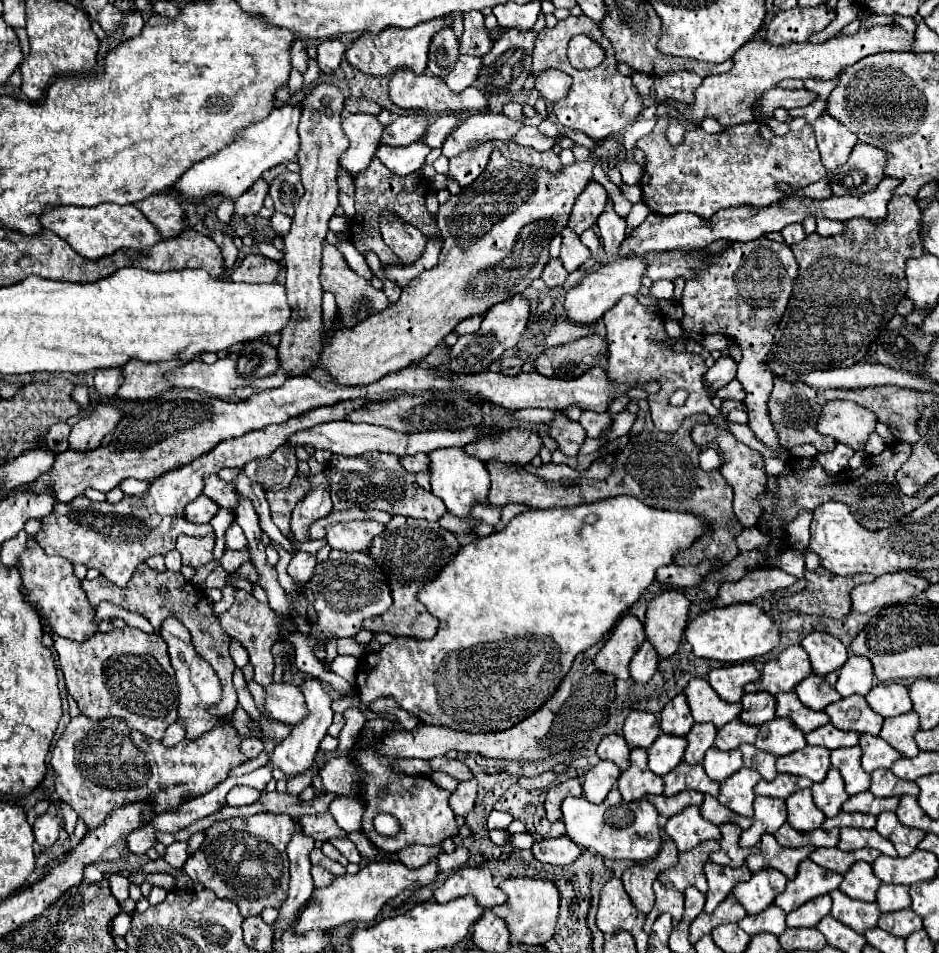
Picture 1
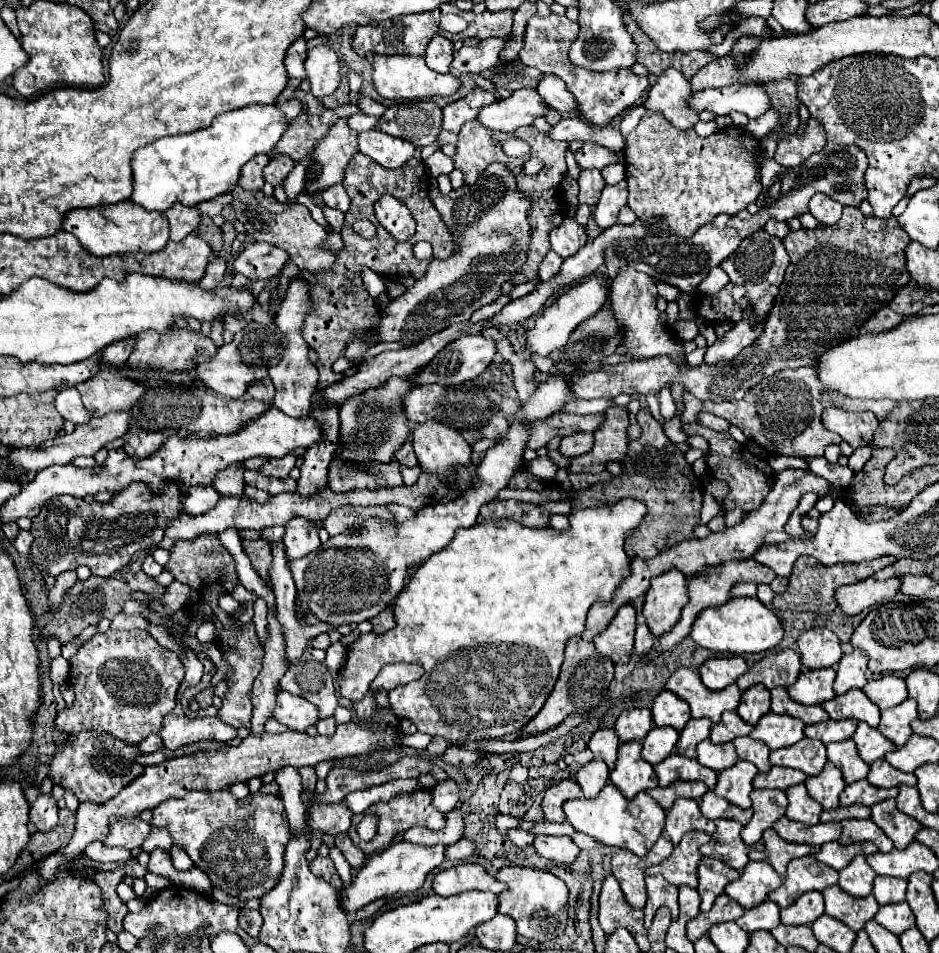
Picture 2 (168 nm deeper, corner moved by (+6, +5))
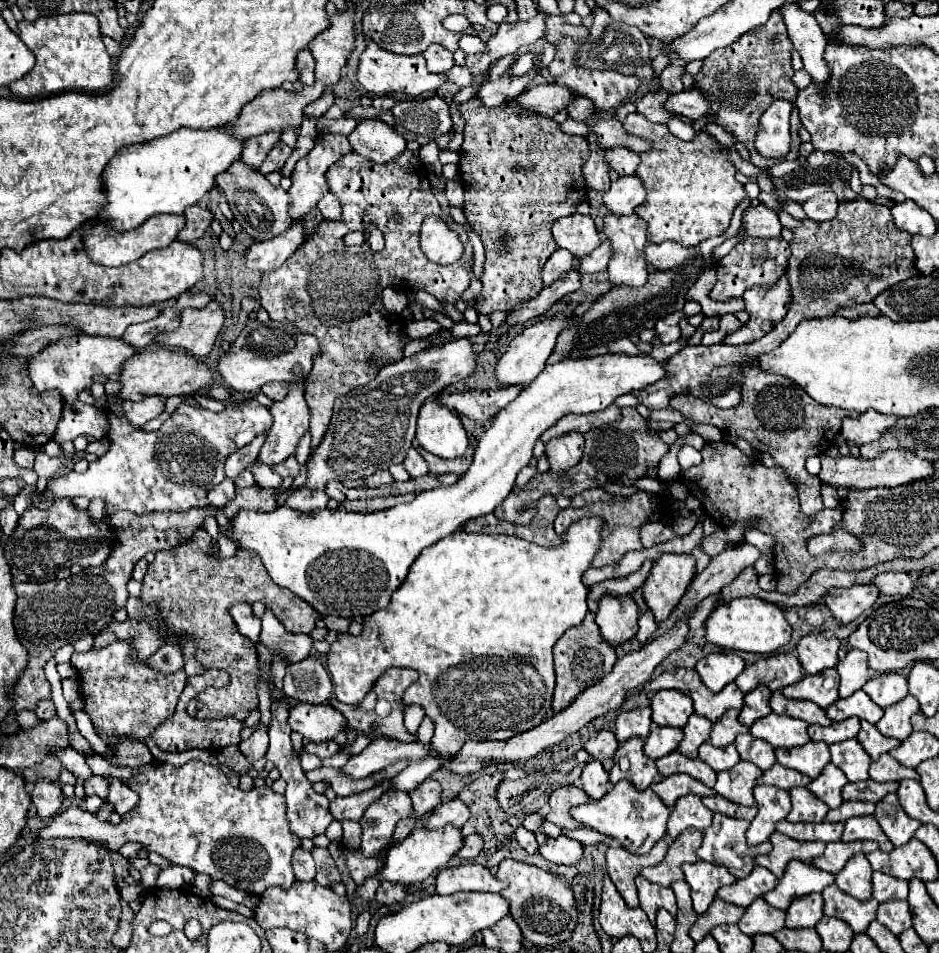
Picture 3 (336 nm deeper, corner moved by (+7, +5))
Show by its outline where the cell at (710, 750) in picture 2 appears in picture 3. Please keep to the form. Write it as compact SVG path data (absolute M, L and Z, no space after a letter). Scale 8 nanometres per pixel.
M705 742L701 744L699 748L699 758L703 762L707 762L715 772L721 772L721 770L731 770L741 758L739 758L739 752L735 750L735 744L731 746L725 746L725 748L715 748L713 744Z

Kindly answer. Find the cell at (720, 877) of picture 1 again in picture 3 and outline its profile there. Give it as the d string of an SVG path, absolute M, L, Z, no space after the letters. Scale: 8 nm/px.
M697 860L693 864L683 864L683 872L687 884L691 886L693 908L697 914L703 914L709 908L721 886L733 884L737 880L727 872L725 866L717 866L703 860Z

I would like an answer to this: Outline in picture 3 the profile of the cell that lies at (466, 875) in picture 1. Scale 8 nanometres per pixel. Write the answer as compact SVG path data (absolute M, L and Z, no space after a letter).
M461 864L445 868L437 874L437 894L455 894L455 892L501 892L505 882L497 880L481 864Z

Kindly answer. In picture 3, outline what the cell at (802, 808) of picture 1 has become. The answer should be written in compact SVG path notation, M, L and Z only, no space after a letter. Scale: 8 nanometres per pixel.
M793 788L791 794L791 812L787 814L789 822L821 822L827 814L827 804L821 802L815 794L811 794L807 788Z

